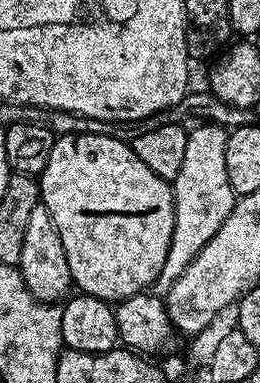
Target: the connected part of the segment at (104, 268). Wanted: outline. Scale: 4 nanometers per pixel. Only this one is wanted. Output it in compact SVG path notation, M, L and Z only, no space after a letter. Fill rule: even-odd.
M63 134L55 137L52 152L48 156L48 164L40 175L40 202L48 208L52 220L56 224L56 232L60 232L60 244L64 244L64 252L68 256L70 281L83 294L91 294L103 298L105 302L117 304L126 298L149 291L154 281L160 276L164 262L168 258L169 245L172 244L174 228L174 191L171 183L165 182L152 168L146 167L144 160L136 156L133 145L129 141L100 136L99 134Z

